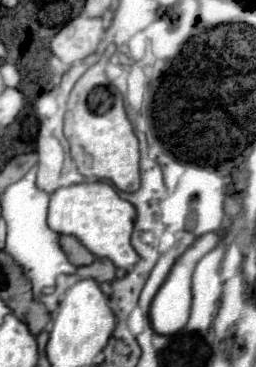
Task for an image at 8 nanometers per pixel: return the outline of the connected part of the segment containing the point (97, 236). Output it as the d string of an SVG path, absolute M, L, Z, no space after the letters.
M104 181L74 183L60 187L50 195L48 227L60 235L80 239L96 257L110 259L120 269L128 269L138 263L138 253L130 245L134 217L136 209L128 201L120 199L114 187Z

